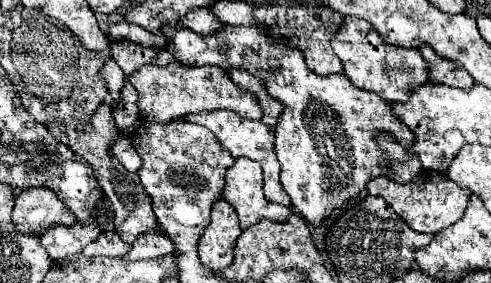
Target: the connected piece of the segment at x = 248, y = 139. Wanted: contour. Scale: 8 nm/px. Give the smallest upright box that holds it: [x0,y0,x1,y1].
[183,110,291,206]

